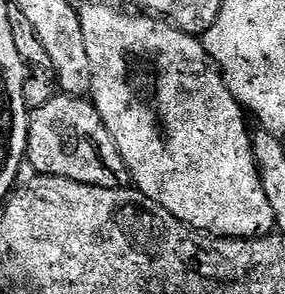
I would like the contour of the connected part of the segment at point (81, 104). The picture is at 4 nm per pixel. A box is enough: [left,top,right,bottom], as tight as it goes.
[26,96,128,190]

